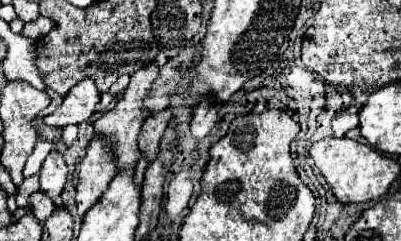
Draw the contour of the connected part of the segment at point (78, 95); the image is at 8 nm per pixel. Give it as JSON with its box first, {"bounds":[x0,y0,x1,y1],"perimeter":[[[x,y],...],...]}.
{"bounds":[42,79,100,127],"perimeter":[[[84,79],[78,85],[70,89],[70,93],[64,97],[60,107],[46,115],[42,121],[50,127],[66,127],[66,125],[78,125],[82,121],[88,121],[92,113],[96,111],[96,105],[100,103],[100,93],[92,79]]]}

